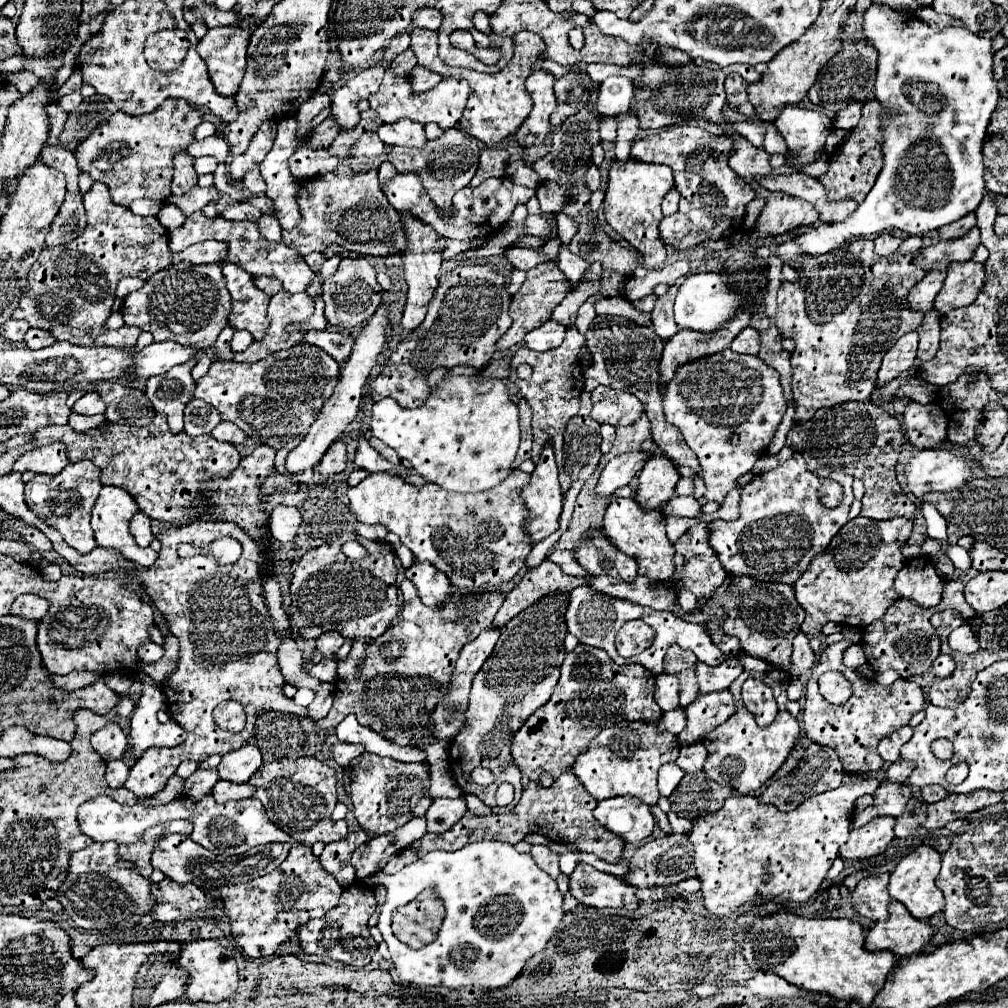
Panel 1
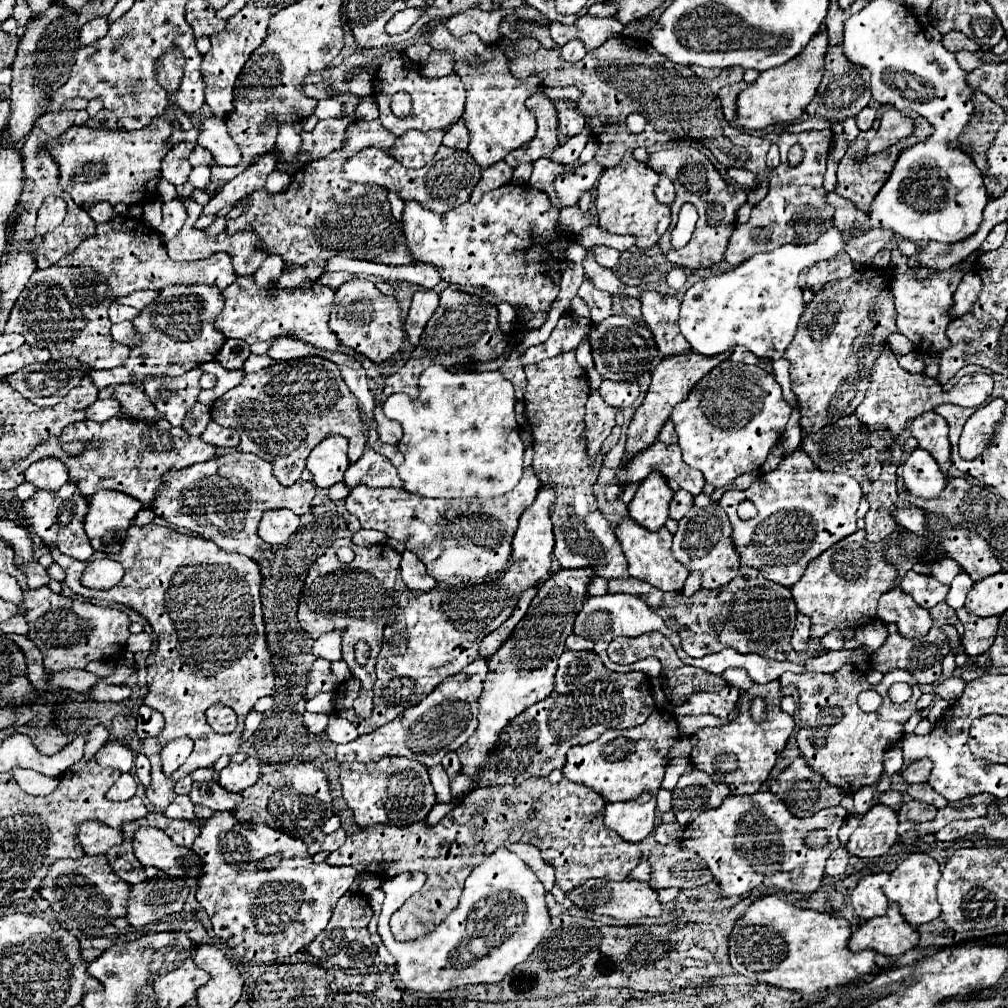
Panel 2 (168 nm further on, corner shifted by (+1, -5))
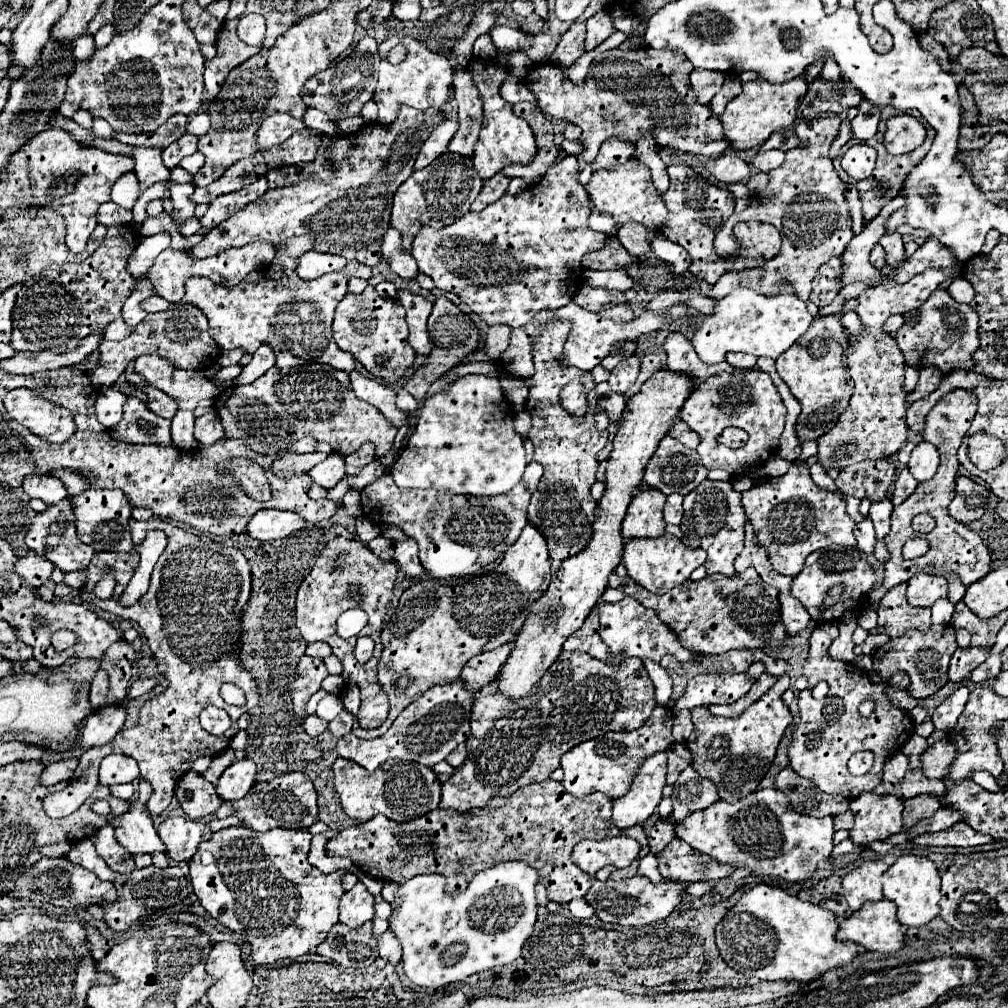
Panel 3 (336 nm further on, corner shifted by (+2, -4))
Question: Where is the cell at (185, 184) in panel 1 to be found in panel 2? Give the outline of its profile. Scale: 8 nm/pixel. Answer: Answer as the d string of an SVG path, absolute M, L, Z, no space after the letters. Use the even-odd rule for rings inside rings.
M181 142L181 144L175 144L165 154L163 164L161 164L161 176L165 180L169 180L173 186L187 182L187 176L191 172L191 164L189 164L187 158L189 158L193 148L195 148L193 142Z

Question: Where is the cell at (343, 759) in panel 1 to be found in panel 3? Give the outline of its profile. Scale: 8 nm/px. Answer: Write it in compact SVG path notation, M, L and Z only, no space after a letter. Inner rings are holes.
M462 679L444 683L444 685L434 685L422 697L418 697L412 705L408 705L382 737L364 741L364 739L358 739L354 733L350 733L338 739L336 751L342 759L350 759L366 767L368 771L374 771L388 759L416 761L426 767L432 767L444 761L446 755L452 749L456 749L456 745L468 739L470 735L468 719L472 715L474 701L476 701L476 691L472 691L472 687L464 687Z

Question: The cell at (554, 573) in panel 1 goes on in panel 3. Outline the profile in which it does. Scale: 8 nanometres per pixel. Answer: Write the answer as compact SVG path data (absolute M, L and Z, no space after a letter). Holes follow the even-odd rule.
M504 643L504 647L496 647L496 651L484 651L476 655L476 659L468 661L466 667L462 669L462 679L476 691L482 689L486 683L496 679L510 649L512 649L512 643Z

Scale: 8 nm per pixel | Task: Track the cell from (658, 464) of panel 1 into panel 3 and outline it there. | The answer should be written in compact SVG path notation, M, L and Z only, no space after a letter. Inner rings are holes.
M652 487L642 489L630 503L622 523L624 537L660 537L664 535L666 495Z

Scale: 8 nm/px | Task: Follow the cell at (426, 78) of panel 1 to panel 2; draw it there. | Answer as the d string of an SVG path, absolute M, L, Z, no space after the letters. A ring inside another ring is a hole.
M431 52L427 58L427 64L421 68L421 74L425 74L425 78L441 78L445 74L449 74L453 70L453 52Z

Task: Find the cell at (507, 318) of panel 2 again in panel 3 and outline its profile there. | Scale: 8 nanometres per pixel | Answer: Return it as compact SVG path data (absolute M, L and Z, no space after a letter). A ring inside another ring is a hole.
M492 325L488 329L488 335L486 335L486 353L490 359L498 359L500 353L508 347L508 339L510 339L510 327L504 327L504 325Z

